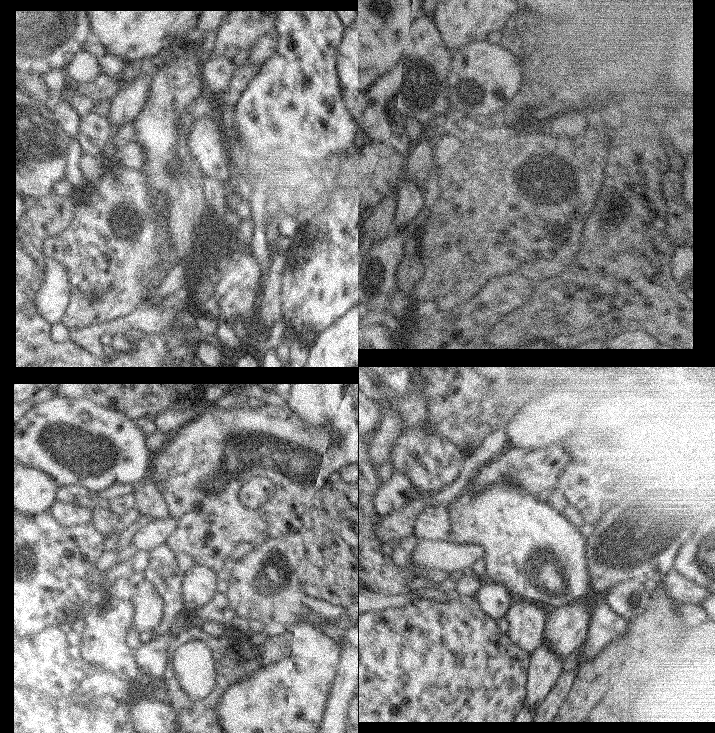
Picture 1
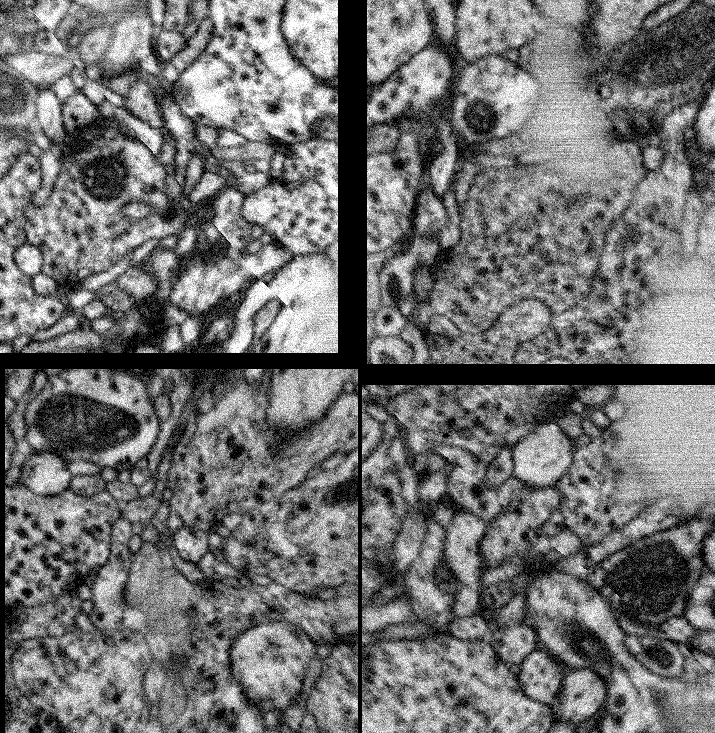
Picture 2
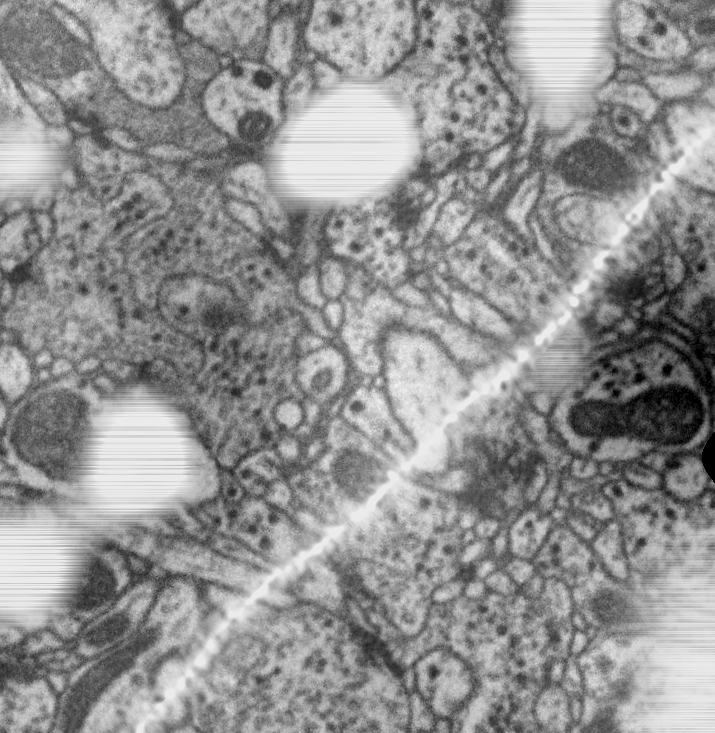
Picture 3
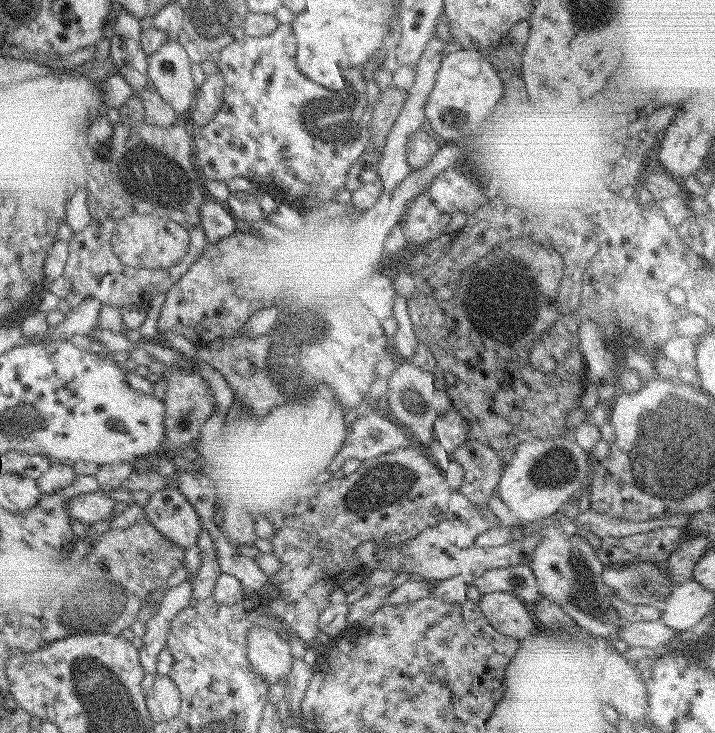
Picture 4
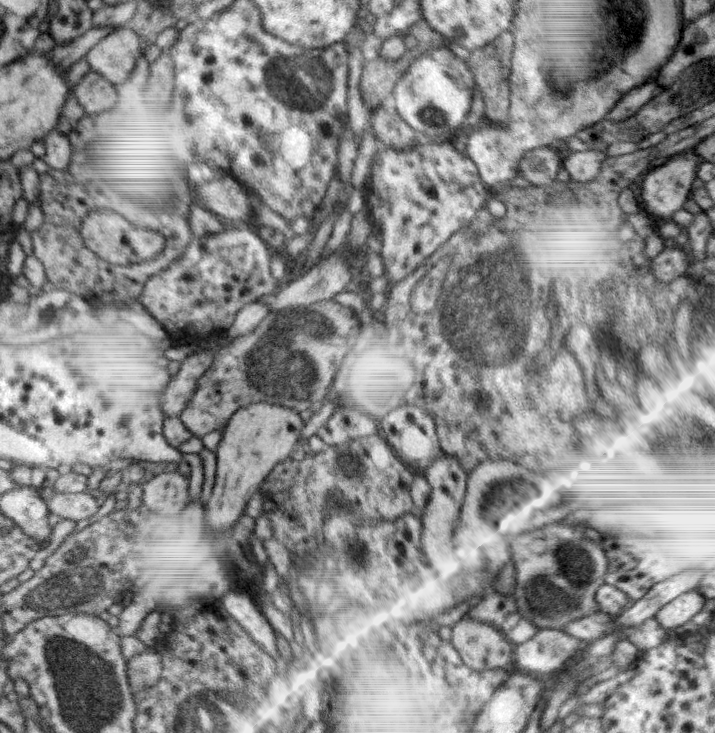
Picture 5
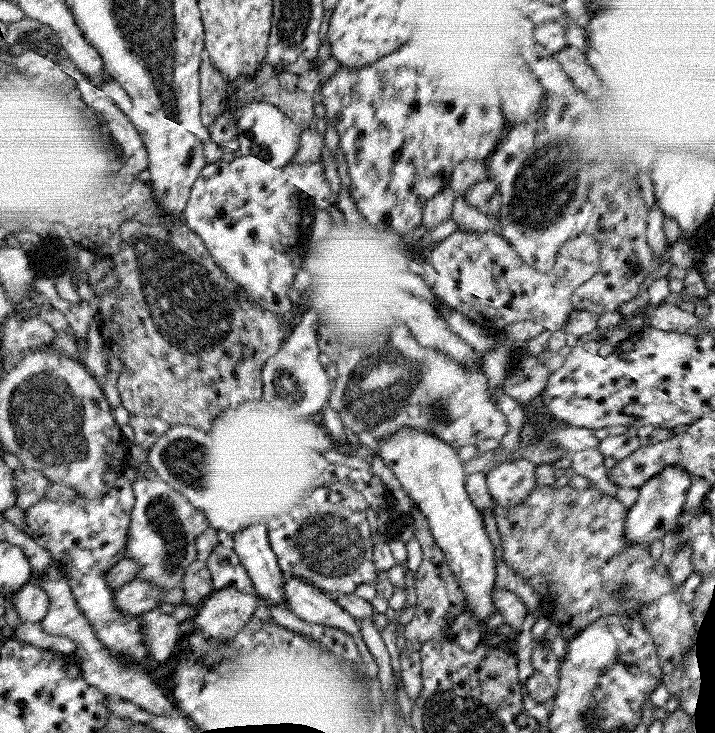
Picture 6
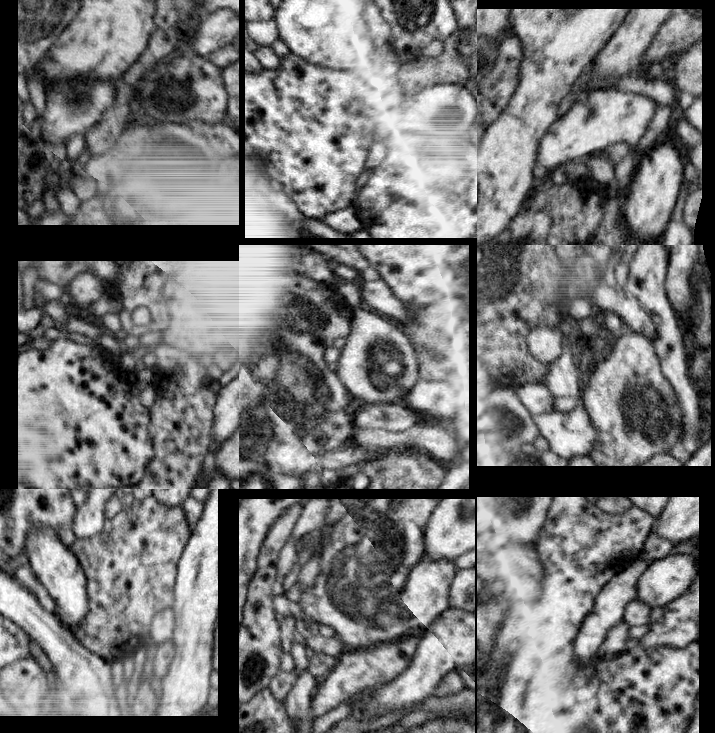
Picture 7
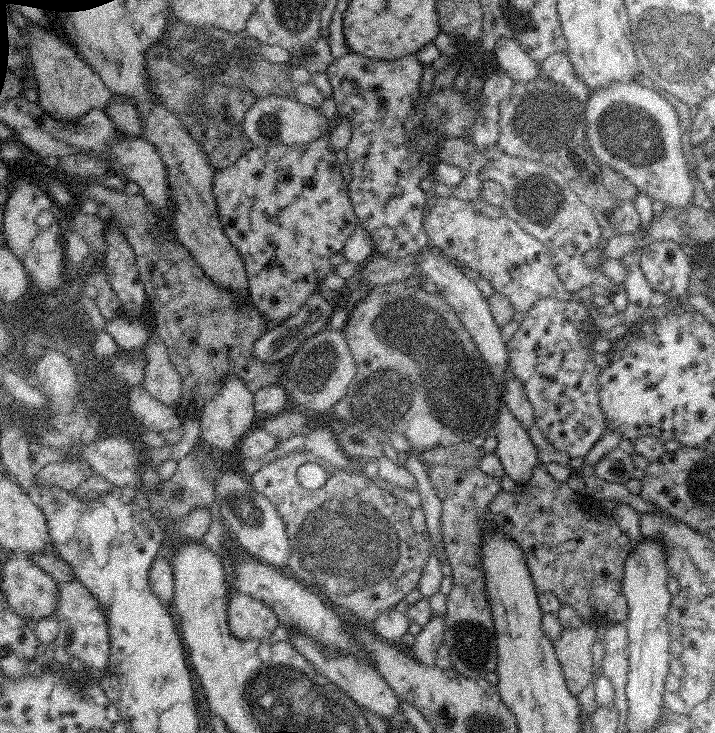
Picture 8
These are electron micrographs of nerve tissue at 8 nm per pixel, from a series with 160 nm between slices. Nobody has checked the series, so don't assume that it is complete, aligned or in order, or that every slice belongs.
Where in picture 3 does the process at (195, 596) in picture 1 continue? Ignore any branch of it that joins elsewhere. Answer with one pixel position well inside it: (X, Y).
(527, 533)

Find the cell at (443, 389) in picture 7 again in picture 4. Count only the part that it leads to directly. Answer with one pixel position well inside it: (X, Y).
(446, 433)

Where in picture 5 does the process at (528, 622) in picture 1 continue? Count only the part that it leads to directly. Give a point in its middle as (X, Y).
(479, 645)

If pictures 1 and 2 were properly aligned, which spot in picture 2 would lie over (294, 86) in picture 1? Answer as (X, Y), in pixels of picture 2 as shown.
(241, 63)

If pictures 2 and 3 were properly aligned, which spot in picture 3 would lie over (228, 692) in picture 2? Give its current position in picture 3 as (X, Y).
(489, 718)

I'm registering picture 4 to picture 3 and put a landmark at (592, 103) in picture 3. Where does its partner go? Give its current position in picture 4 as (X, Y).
(132, 108)

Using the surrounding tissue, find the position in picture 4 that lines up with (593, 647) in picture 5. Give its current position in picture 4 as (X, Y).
(594, 640)

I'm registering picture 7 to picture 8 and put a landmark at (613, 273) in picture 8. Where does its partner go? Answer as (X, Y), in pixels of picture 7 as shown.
(131, 312)

